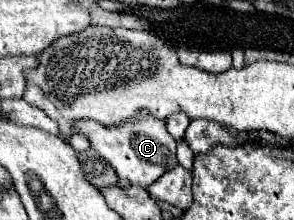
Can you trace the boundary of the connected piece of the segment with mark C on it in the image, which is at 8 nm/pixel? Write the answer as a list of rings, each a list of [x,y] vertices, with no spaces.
[[[140,110],[134,120],[128,120],[118,126],[102,126],[96,120],[80,120],[74,124],[76,134],[88,138],[90,148],[98,152],[118,174],[120,180],[128,184],[140,184],[140,188],[148,188],[160,178],[164,172],[172,170],[176,162],[176,142],[166,130],[166,122]]]

